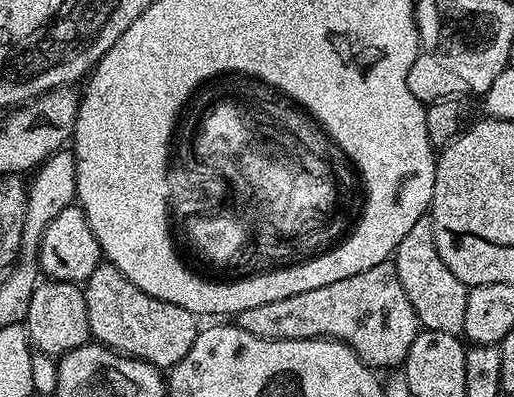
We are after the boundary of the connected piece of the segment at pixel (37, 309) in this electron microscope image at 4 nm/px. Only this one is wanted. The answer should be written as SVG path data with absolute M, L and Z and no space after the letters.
M51 279L38 283L37 289L31 294L23 327L30 345L36 351L54 358L66 356L71 350L90 343L84 287L81 284Z

